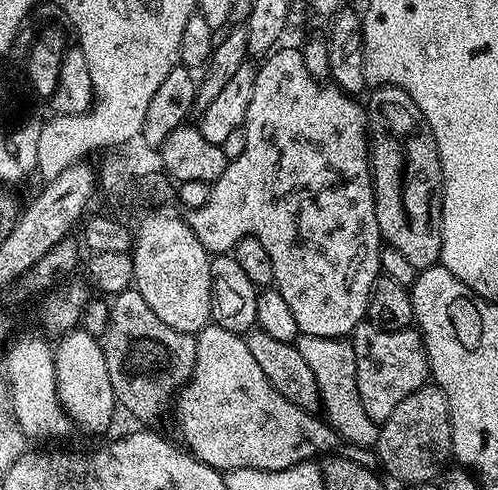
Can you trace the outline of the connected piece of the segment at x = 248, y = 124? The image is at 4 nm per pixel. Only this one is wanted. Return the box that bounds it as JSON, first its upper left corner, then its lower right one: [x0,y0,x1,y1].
[187,50,383,338]

